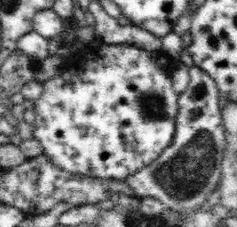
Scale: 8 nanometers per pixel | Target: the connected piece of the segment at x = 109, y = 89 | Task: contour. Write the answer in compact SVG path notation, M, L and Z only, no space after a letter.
M104 44L88 54L86 58L82 58L80 62L76 62L76 68L70 68L66 72L62 72L56 78L44 81L43 92L34 103L34 126L33 138L36 138L42 148L43 152L49 157L52 157L55 165L60 165L63 169L71 173L85 174L91 177L109 177L110 180L123 181L129 174L145 167L151 160L154 160L170 143L175 133L173 126L173 118L178 110L178 97L172 88L171 74L165 67L165 56L161 51L148 51L135 46L128 46L128 44Z

